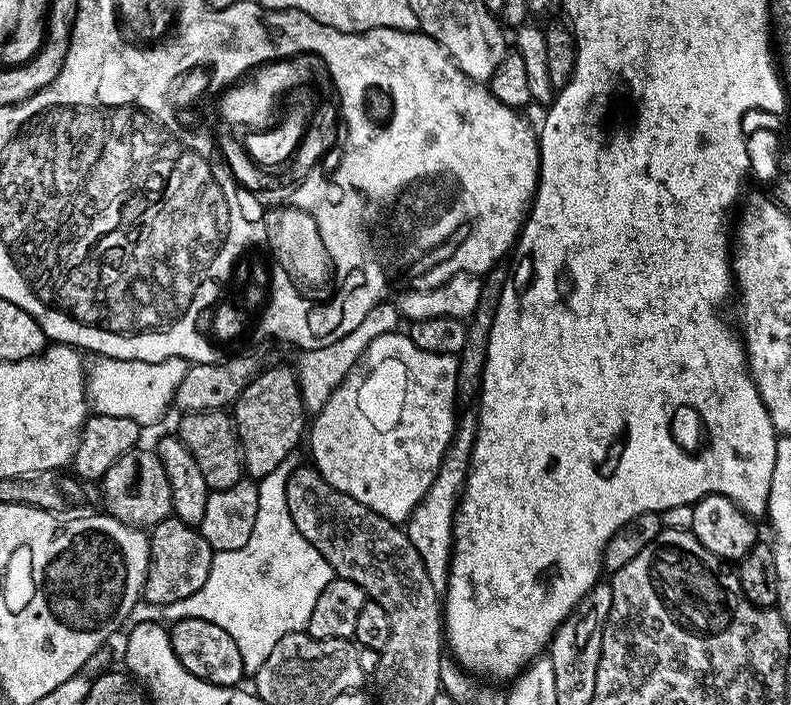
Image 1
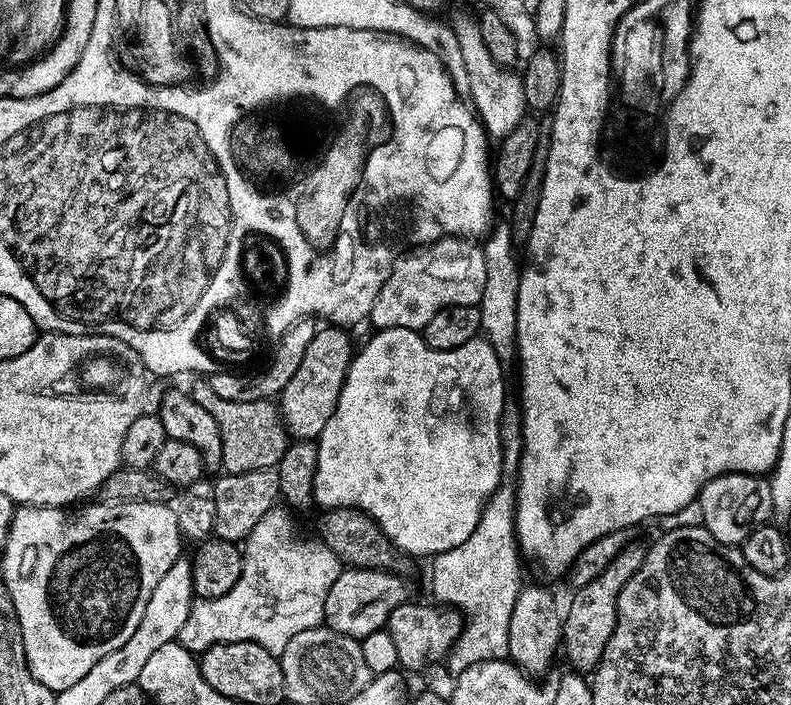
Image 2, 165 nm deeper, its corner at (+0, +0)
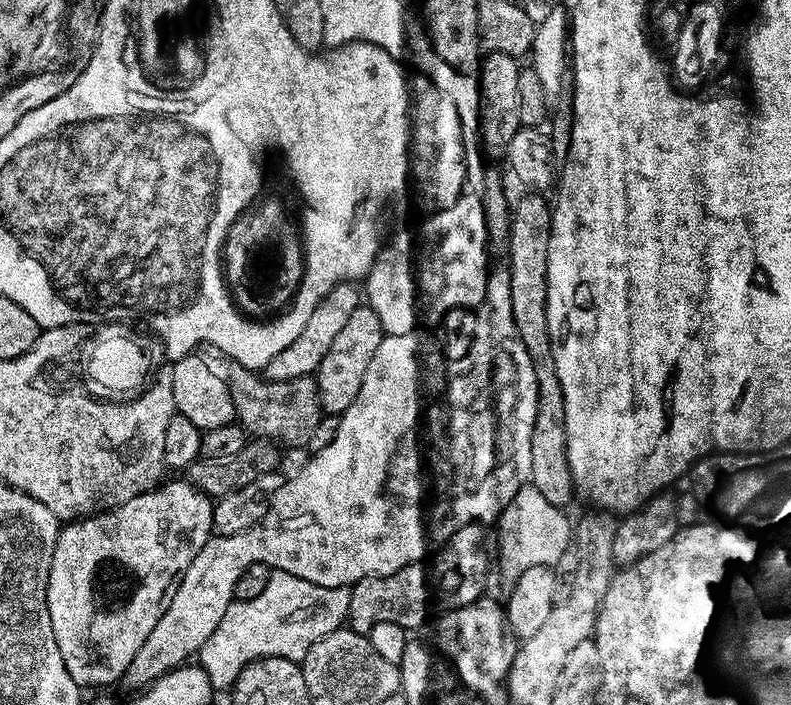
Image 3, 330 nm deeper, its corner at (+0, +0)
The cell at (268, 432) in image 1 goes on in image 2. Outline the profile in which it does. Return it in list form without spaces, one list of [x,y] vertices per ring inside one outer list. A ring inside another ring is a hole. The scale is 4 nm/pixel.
[[[344,326],[317,327],[313,341],[306,348],[306,358],[302,358],[302,366],[298,366],[294,378],[290,378],[290,382],[286,382],[286,386],[280,391],[278,407],[289,437],[315,441],[322,434],[322,430],[326,430],[326,422],[330,422],[330,414],[334,414],[334,408],[338,406],[338,396],[342,394],[348,368],[352,365],[354,347],[352,348],[352,340],[348,337],[348,332],[349,329]]]

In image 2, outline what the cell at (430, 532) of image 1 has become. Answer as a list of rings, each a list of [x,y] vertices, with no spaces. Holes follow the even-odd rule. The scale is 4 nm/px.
[[[501,483],[484,505],[484,513],[480,515],[474,534],[470,534],[462,546],[439,552],[431,564],[435,599],[441,605],[456,609],[464,617],[462,634],[446,657],[446,665],[452,674],[478,662],[509,659],[510,614],[514,614],[514,602],[522,587],[522,557],[516,542],[516,493],[513,485]]]

